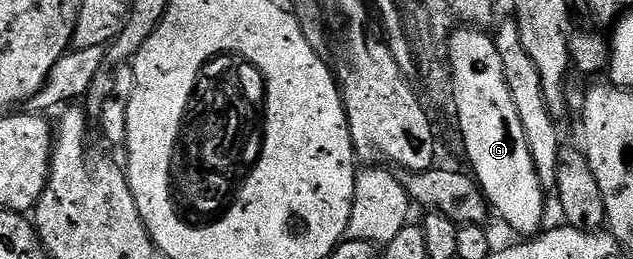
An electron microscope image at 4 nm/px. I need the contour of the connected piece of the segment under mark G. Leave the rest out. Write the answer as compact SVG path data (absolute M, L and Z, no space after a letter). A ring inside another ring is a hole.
M472 25L458 28L448 36L447 66L465 155L473 166L471 174L495 215L511 230L518 231L521 234L518 236L532 237L543 227L547 191L535 173L535 163L527 149L527 137L523 134L519 113L515 113L515 101L511 101L511 91L503 77L503 61L495 49L492 34Z

